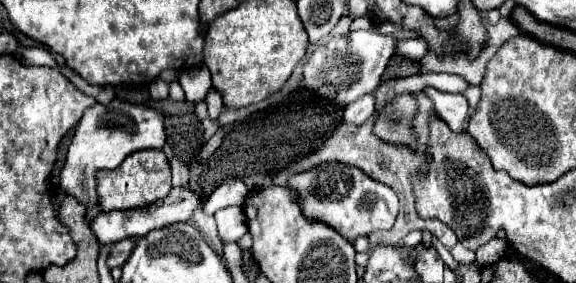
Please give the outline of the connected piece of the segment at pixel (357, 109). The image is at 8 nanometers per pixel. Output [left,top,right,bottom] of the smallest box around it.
[343,94,375,125]

